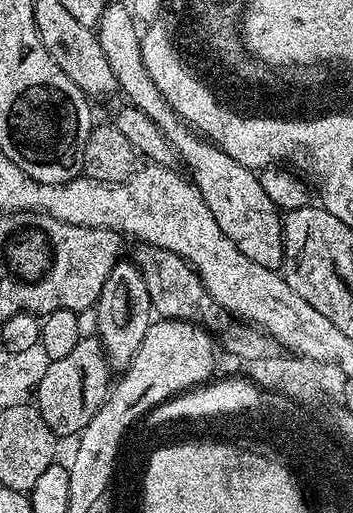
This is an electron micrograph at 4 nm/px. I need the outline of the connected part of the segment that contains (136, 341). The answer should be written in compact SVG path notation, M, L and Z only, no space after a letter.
M121 261L110 269L106 277L106 285L102 285L102 293L94 308L96 313L96 335L100 340L100 348L108 361L109 368L123 369L138 353L138 345L142 345L142 337L146 337L146 329L154 322L154 312L150 293L146 289L146 281L140 268L132 261Z

